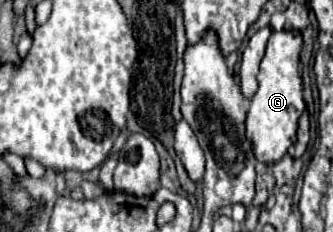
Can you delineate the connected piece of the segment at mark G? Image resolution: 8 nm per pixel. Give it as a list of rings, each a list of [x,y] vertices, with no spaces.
[[[296,30],[272,32],[272,36],[268,38],[266,54],[260,62],[258,90],[250,100],[246,116],[246,138],[250,140],[258,162],[264,164],[278,162],[296,142],[298,118],[306,108],[302,98],[302,78],[298,72],[300,50],[302,50],[302,36]]]

